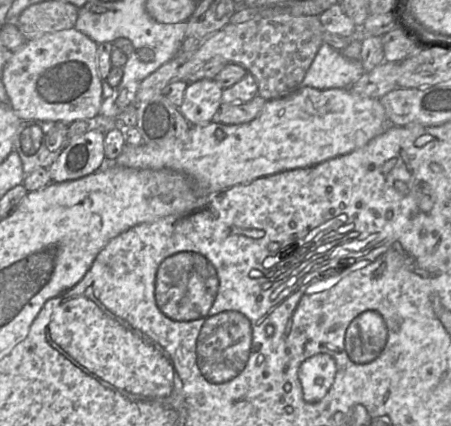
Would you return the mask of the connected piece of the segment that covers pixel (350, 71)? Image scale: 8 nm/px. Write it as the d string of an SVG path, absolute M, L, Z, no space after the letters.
M324 43L305 74L302 86L321 90L349 88L364 72L359 59L347 58Z

